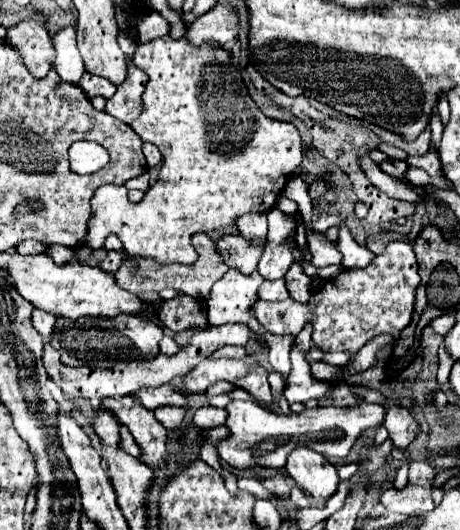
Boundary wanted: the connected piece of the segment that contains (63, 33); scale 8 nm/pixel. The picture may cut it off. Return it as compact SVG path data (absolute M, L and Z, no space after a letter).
M70 24L58 30L52 36L52 46L56 52L56 60L54 60L56 72L60 74L62 80L76 84L84 74L84 64L80 58L78 42L76 42L76 28Z

